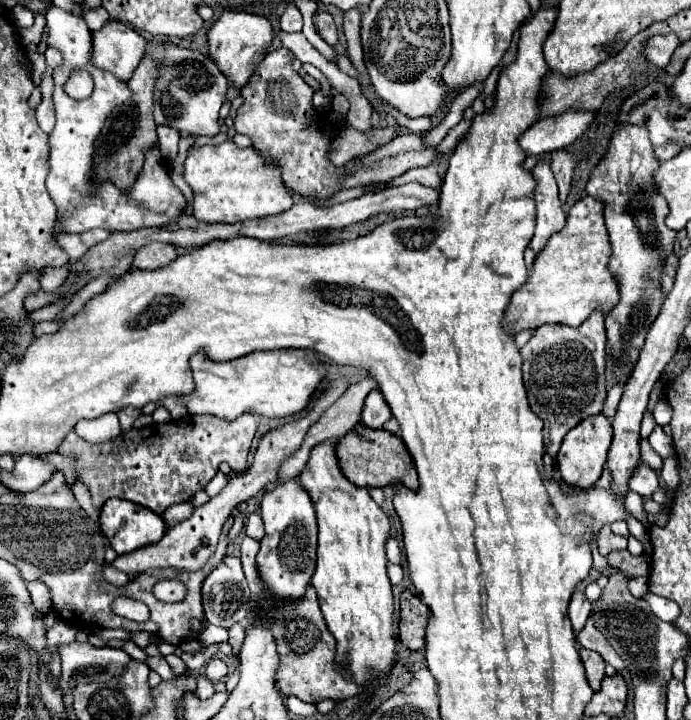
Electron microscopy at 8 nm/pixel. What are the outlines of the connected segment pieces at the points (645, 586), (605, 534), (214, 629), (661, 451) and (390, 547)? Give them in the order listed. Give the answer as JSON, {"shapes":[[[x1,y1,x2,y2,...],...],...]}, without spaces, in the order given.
{"shapes":[[[647,577,632,578,628,582,628,590,637,598,641,598,645,594,649,593,649,584]],[[604,526,602,531,598,534,598,552,602,556,608,556,612,550,624,550,626,548,626,538,624,536,616,535,610,526]],[[207,624,206,630,202,632,198,640,205,647,214,643,227,642,228,631,222,627,215,626,212,624]],[[656,425,648,441,662,459,675,455,673,440,664,433,661,426]],[[388,538,388,542,386,542,386,554,388,554,388,562,392,562,392,564,400,564,402,562,402,550,400,550,398,540]]]}

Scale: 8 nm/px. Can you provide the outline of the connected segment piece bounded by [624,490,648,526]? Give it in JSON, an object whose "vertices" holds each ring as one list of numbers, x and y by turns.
{"vertices":[[628,492,626,494,626,498,624,498,624,504,626,504,626,510,632,514,632,516,636,516,644,526,648,524,648,514,646,514,646,510,644,510,644,500,642,500,642,496,640,494,636,494,636,492]]}

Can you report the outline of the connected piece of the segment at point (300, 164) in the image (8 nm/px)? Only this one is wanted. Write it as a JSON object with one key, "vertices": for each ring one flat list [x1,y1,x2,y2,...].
{"vertices":[[278,48,268,52,258,64,250,82,242,88,244,104,238,108,234,128,238,134,252,138,258,154,272,158,282,172,282,182,286,188,316,198,330,198,340,190,340,176,344,168,336,168,328,160,330,140,324,138,318,130,318,124,304,128,306,114,312,110,312,88,304,78,292,70,290,50]]}

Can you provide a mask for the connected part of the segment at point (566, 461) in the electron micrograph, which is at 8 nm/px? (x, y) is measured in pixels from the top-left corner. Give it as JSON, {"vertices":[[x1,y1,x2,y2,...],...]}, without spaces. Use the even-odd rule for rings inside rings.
{"vertices":[[596,414,596,416,582,420,562,440,562,446,560,446,560,452,558,452,558,458,556,458,560,476,572,486,592,488,594,482,600,478,602,468,606,464,610,442,612,442,612,424,608,422,606,416]]}

